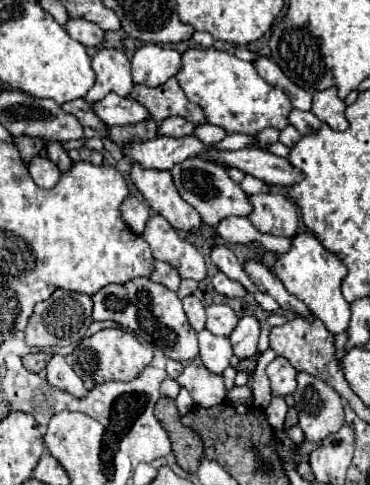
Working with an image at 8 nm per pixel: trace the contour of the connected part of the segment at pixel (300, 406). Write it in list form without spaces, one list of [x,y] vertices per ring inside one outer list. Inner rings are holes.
[[[299,372],[293,398],[299,426],[307,440],[321,442],[343,426],[343,404],[339,394],[317,376]]]

